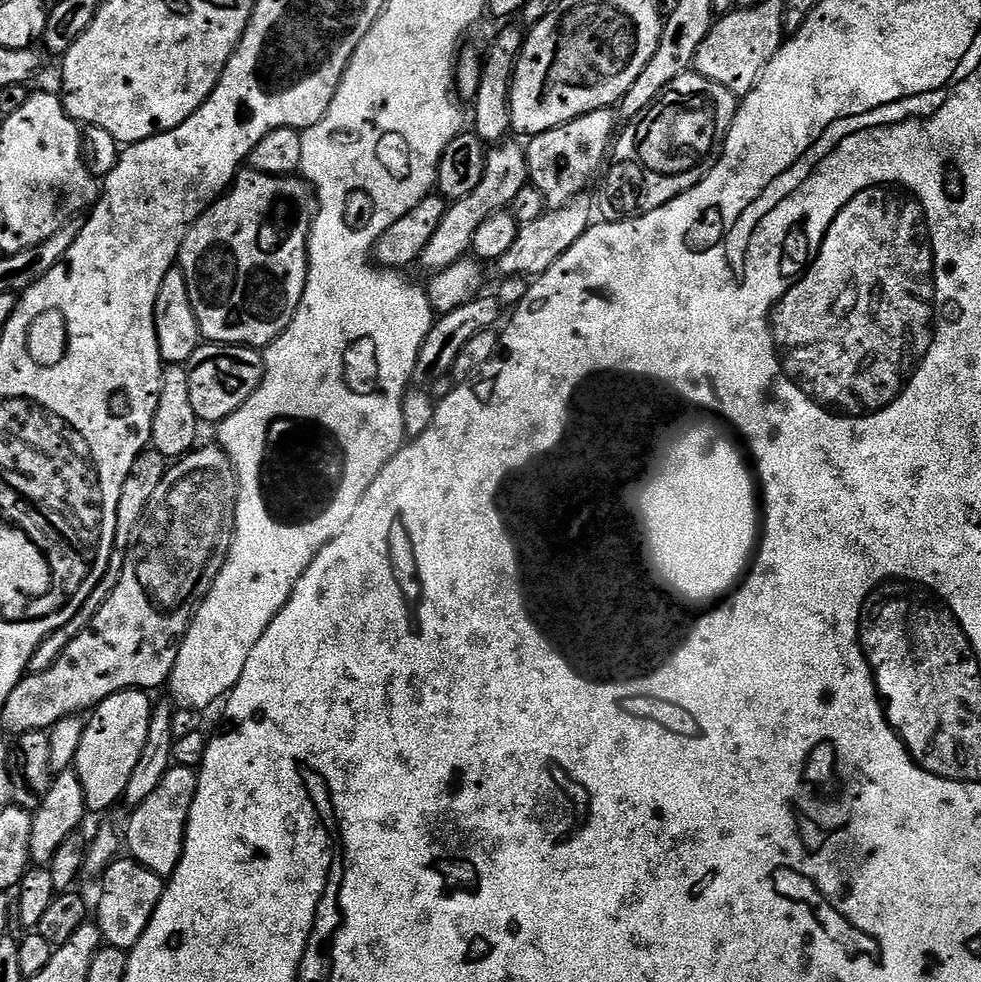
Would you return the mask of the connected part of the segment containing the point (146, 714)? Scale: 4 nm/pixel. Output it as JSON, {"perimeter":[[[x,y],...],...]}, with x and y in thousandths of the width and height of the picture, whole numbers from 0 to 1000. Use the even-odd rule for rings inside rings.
{"perimeter":[[[129,701],[120,707],[112,707],[112,711],[108,711],[93,722],[84,747],[84,760],[80,760],[75,779],[77,790],[84,796],[86,821],[91,828],[106,827],[125,816],[126,805],[133,796],[133,788],[137,788],[137,780],[141,780],[141,772],[145,772],[145,760],[149,760],[149,747],[153,743],[157,713],[151,709],[154,708],[150,704]]]}

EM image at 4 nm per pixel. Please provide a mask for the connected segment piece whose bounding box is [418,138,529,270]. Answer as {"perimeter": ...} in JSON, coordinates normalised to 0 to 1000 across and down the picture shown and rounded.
{"perimeter":[[[515,141],[503,146],[496,152],[493,161],[491,185],[487,185],[487,189],[483,189],[483,193],[475,198],[475,202],[458,207],[457,217],[451,222],[446,234],[442,234],[442,242],[438,242],[434,255],[427,263],[427,272],[448,275],[453,270],[460,269],[462,265],[476,262],[481,251],[483,234],[487,234],[487,230],[499,218],[517,213],[524,206],[524,198],[528,198],[528,193],[532,193],[536,186],[539,186],[539,181],[535,148],[526,141]]]}

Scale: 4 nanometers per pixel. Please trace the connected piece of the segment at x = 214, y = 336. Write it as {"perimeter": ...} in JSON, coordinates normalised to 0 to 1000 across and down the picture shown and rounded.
{"perimeter":[[[246,173],[242,175],[241,182],[232,190],[231,196],[221,200],[217,208],[203,220],[192,232],[190,242],[183,252],[181,272],[190,283],[190,295],[194,295],[194,312],[198,312],[198,320],[202,324],[205,343],[213,350],[248,350],[250,354],[268,356],[282,346],[296,332],[304,312],[308,308],[308,299],[314,282],[314,235],[318,233],[320,219],[320,197],[305,178],[276,179],[270,175]]]}

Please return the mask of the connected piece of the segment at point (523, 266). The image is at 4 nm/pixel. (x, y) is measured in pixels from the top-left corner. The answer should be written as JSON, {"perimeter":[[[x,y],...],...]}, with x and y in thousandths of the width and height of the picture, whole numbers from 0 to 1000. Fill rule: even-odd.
{"perimeter":[[[592,198],[571,212],[559,212],[552,222],[544,222],[544,226],[530,229],[524,251],[520,251],[520,255],[516,255],[508,267],[509,280],[545,283],[561,275],[561,271],[565,271],[565,267],[569,267],[569,263],[573,263],[573,259],[577,259],[577,255],[581,255],[581,251],[585,251],[585,246],[589,246],[589,242],[593,242],[593,238],[597,238],[597,234],[603,231],[603,216],[606,220],[604,201],[602,204],[599,198]]]}

